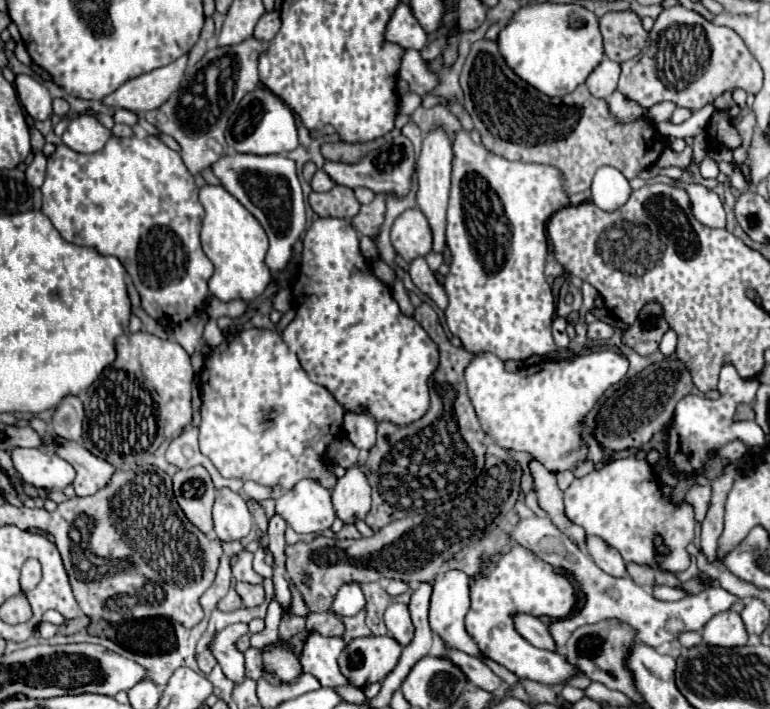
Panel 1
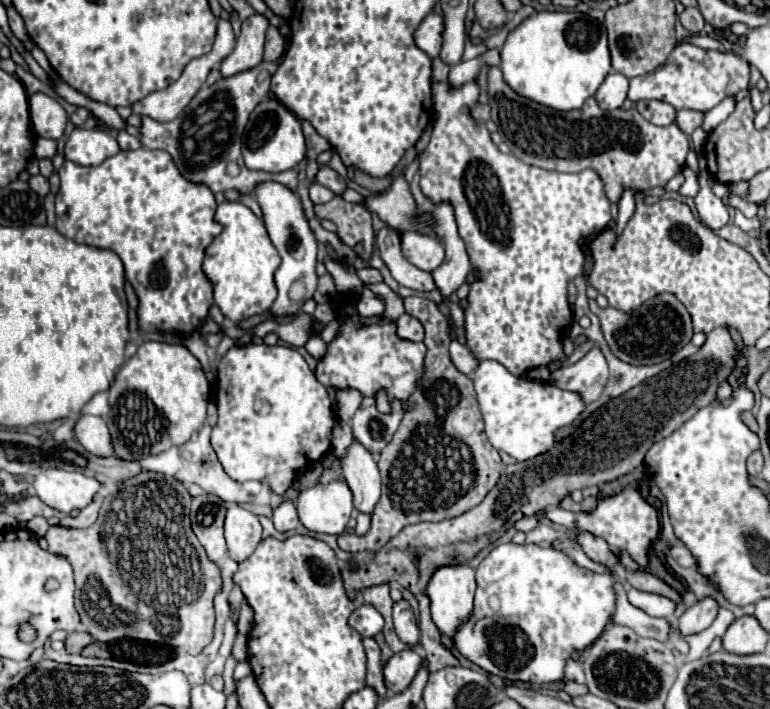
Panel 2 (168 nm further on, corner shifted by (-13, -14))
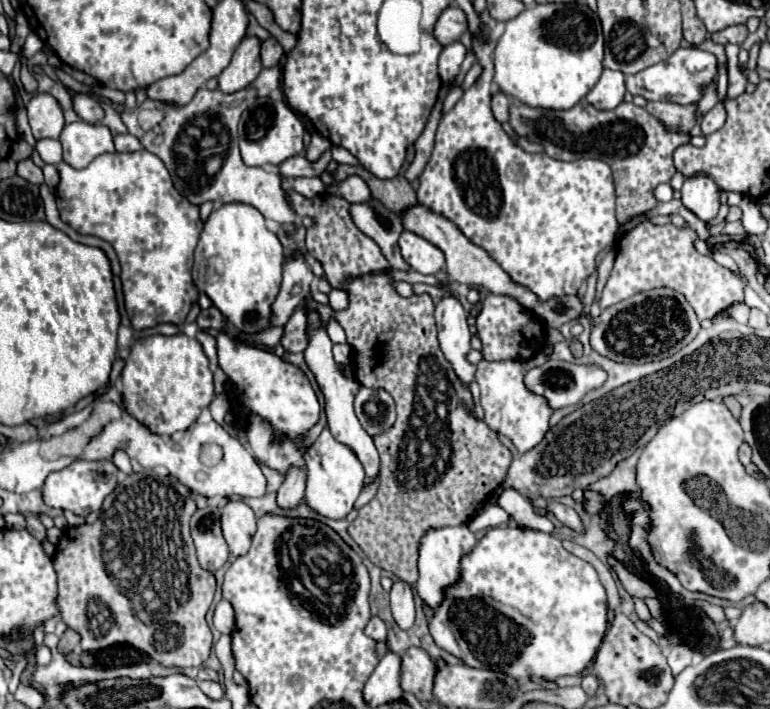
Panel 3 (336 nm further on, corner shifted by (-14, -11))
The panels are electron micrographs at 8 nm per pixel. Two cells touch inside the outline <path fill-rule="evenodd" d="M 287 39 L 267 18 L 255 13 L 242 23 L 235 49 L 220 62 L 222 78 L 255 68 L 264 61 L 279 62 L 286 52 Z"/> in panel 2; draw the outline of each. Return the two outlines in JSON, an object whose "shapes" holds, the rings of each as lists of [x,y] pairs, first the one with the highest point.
{"shapes":[[[[255,13],[242,23],[235,49],[220,62],[222,78],[255,68],[264,62],[264,44],[270,23],[262,14]]],[[[269,25],[264,44],[264,61],[279,62],[286,52],[286,47],[287,39],[280,34],[280,29]]]]}

